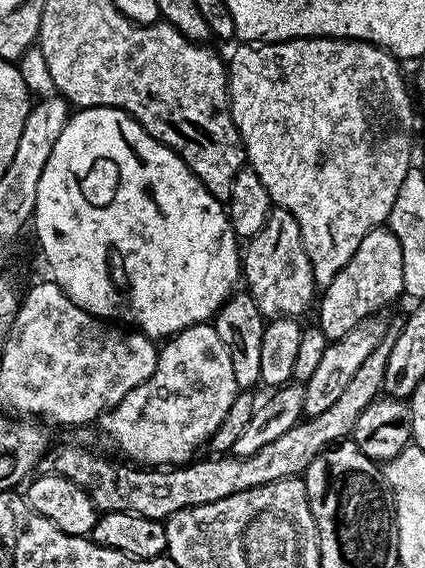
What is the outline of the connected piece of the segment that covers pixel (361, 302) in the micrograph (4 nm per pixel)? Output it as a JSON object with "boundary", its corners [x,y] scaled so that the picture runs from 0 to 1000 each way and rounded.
{"boundary":[[[911,398],[875,401],[854,426],[845,426],[845,440],[826,447],[826,461],[816,461],[816,468],[807,468],[807,475],[798,475],[798,482],[788,482],[788,489],[753,516],[744,569],[776,602],[798,599],[826,588],[845,567],[896,553],[951,511],[948,433],[939,433],[939,419],[929,419]]]}

